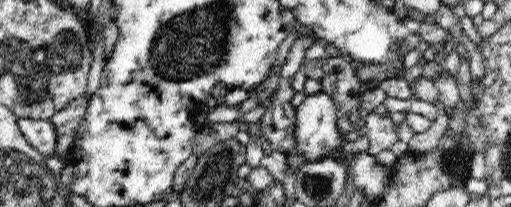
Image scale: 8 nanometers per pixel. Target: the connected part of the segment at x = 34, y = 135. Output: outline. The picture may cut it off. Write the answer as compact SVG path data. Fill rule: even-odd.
M16 118L16 124L20 128L20 134L26 138L26 141L44 156L55 153L56 136L46 120L36 120L29 118Z

